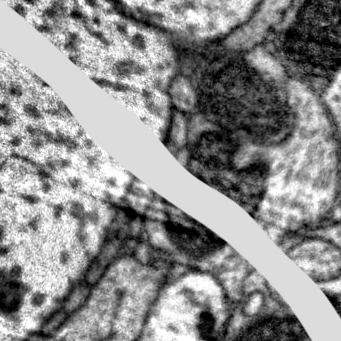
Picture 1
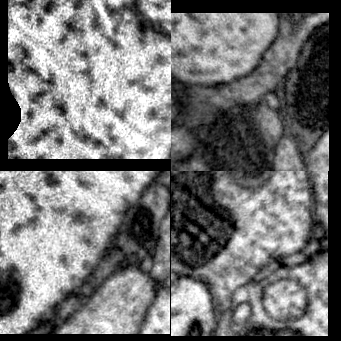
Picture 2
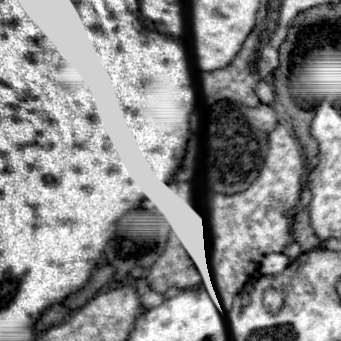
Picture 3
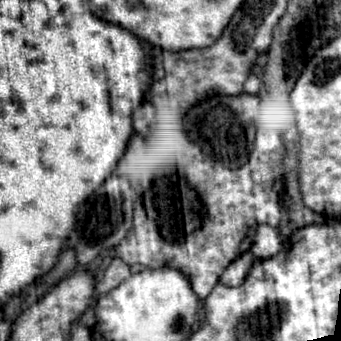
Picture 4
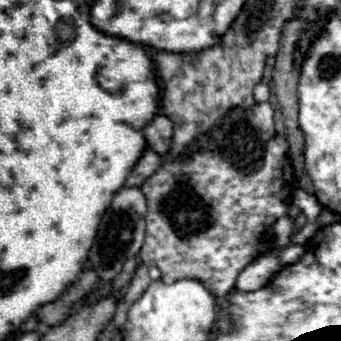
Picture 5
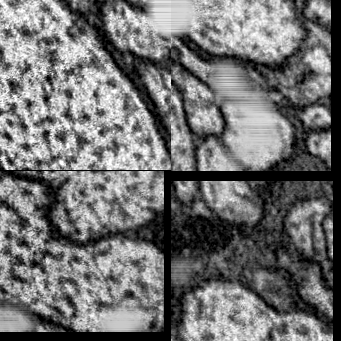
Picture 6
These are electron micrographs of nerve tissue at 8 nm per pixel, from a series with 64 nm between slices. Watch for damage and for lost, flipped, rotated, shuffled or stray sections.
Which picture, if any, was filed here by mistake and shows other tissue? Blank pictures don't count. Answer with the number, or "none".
6

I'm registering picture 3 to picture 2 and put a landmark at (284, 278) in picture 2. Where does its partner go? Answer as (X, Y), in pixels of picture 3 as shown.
(272, 278)

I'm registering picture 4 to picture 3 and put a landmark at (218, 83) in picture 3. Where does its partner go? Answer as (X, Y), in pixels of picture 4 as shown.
(201, 62)

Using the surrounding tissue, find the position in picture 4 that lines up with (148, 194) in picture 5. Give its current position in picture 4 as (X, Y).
(136, 189)

